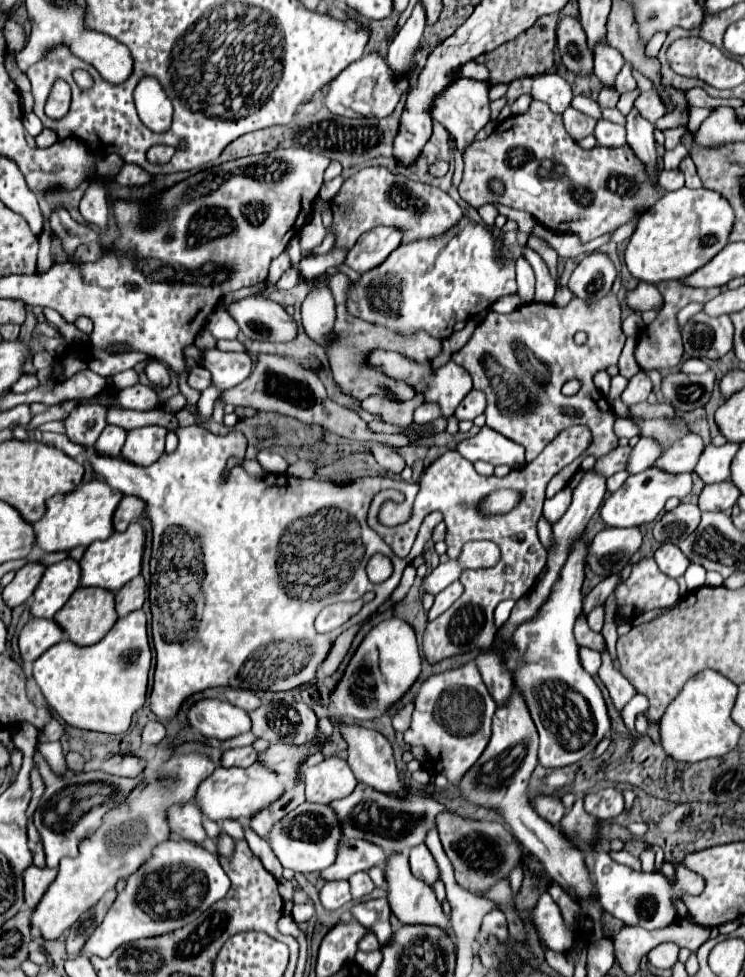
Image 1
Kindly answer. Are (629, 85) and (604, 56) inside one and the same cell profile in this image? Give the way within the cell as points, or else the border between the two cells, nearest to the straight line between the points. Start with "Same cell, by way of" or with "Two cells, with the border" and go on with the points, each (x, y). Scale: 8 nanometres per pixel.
Two cells, with the border (616, 89), (617, 75), (619, 75), (619, 73), (621, 72), (623, 65), (626, 64)

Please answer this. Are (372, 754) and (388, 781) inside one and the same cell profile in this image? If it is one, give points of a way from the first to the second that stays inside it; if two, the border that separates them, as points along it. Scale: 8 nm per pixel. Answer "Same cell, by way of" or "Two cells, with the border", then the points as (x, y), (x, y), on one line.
Same cell, by way of (376, 768)

